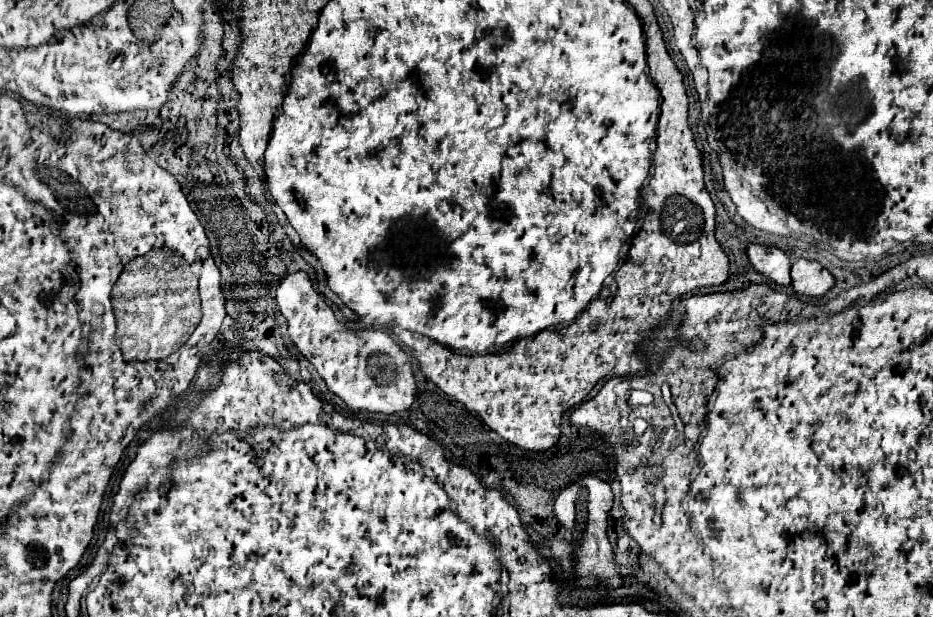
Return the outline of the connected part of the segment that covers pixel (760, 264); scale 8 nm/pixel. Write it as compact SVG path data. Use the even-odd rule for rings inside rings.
M750 244L746 252L748 252L748 258L750 258L750 264L760 274L772 278L776 284L790 286L790 282L792 282L792 278L790 278L792 262L786 256L786 252L782 252L780 248L762 246L762 244Z

